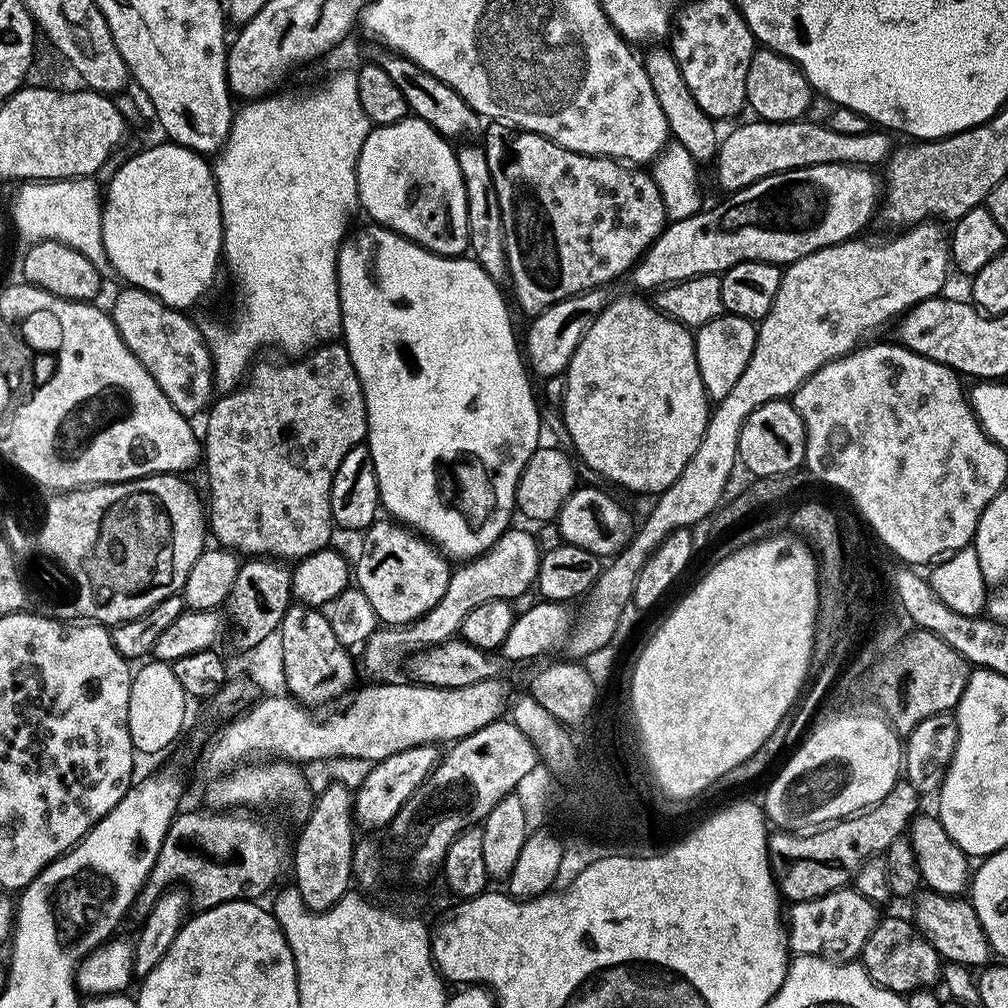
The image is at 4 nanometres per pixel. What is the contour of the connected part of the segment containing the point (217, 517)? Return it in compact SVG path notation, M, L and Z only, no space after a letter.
M329 342L299 358L280 358L284 360L257 359L251 365L246 379L239 386L225 391L224 396L215 401L207 409L208 425L202 436L202 456L208 460L208 484L212 490L210 500L210 532L216 535L215 543L237 554L248 558L267 557L281 562L299 562L304 557L318 550L329 547L333 543L332 530L334 523L331 514L331 486L335 472L342 464L346 454L354 447L365 443L368 434L368 415L366 414L366 398L362 390L362 382L350 362L348 349L340 342Z

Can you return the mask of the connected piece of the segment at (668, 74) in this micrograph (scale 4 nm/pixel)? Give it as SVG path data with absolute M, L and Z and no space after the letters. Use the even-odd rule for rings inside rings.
M652 46L643 55L642 63L650 78L650 84L654 89L658 104L666 116L669 133L680 145L686 148L692 160L699 165L711 163L719 148L720 134L717 134L717 125L695 102L694 96L690 94L690 88L686 86L686 80L678 69L677 60L672 56L672 51L666 46ZM664 47L664 48L660 48ZM649 50L649 51L648 51Z

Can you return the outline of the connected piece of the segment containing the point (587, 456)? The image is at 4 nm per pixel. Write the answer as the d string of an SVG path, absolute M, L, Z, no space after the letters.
M620 296L617 300L609 299L602 311L590 321L582 342L578 342L578 350L574 350L574 358L570 358L562 411L566 430L572 439L572 448L578 460L578 455L580 455L581 465L584 463L590 471L597 472L598 475L605 476L606 479L613 480L614 483L621 484L622 487L629 488L632 492L659 494L666 491L678 478L678 474L686 470L686 462L694 458L694 450L698 450L698 442L702 442L702 434L706 430L710 415L710 397L704 391L702 374L698 370L696 341L693 333L684 325L679 324L677 320L672 320L669 316L659 312L649 301L647 304L646 301L639 300L636 296Z

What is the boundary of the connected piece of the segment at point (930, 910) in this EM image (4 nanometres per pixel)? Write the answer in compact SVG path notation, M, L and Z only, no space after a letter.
M931 890L925 891L923 894L924 897L921 895L915 901L917 904L914 923L926 938L926 942L930 942L930 946L934 946L941 961L949 964L963 964L966 968L979 970L993 959L994 953L982 930L982 924L978 922L978 914L972 909L971 903L967 899L939 896Z

